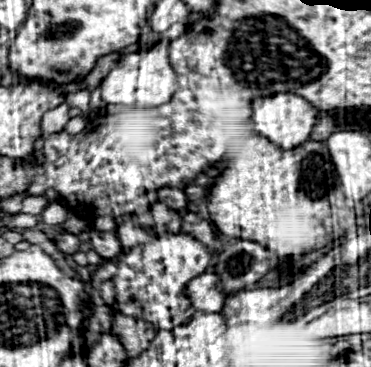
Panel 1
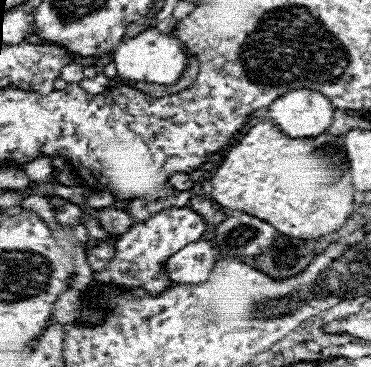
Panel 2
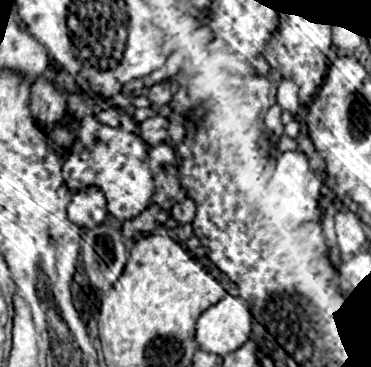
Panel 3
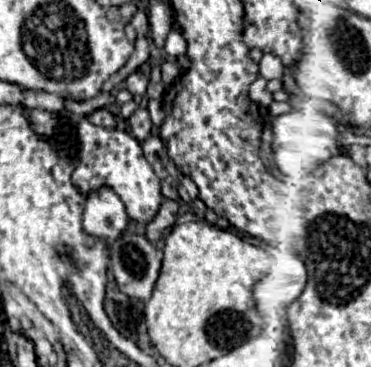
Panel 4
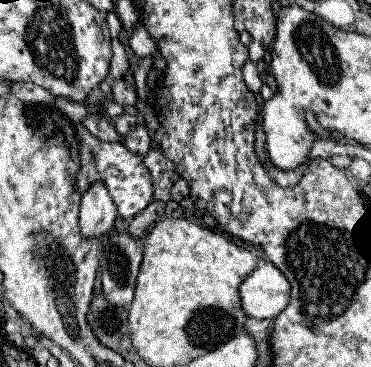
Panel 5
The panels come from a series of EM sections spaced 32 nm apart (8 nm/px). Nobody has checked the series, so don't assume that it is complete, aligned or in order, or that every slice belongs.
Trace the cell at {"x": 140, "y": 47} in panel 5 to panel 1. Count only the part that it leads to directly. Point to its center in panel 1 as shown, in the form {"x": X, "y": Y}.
{"x": 33, "y": 204}

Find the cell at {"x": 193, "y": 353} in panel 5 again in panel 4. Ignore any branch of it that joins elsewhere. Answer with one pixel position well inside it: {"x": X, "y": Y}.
{"x": 201, "y": 309}

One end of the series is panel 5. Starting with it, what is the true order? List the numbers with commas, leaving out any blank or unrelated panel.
5, 2, 4, 3, 1

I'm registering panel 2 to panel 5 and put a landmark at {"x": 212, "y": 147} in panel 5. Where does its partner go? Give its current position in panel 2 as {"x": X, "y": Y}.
{"x": 148, "y": 140}

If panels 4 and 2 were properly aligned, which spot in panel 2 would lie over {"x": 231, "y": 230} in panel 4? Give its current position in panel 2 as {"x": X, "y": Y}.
{"x": 226, "y": 151}

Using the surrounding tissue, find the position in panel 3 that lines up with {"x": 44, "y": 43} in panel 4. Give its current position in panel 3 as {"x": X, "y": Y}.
{"x": 89, "y": 20}

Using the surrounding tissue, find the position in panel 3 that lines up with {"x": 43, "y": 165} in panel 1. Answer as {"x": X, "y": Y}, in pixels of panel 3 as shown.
{"x": 246, "y": 73}

